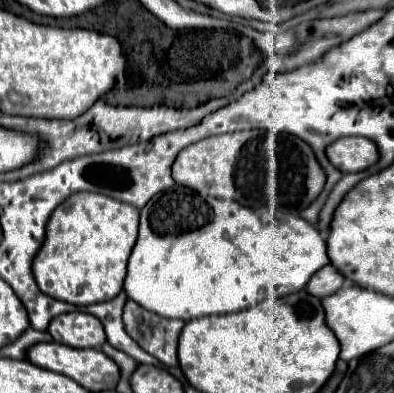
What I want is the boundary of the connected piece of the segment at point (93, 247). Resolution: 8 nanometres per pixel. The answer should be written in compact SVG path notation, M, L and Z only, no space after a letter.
M79 192L69 196L49 218L41 252L33 260L33 274L43 294L87 306L105 302L123 290L129 252L137 242L139 210L105 194Z

